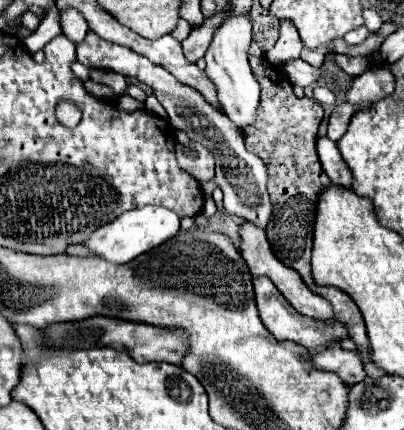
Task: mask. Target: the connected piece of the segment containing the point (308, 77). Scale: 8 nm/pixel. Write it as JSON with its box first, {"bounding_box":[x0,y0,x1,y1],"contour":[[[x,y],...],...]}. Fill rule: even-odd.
{"bounding_box":[282,60,324,86],"contour":[[[288,60],[282,64],[286,76],[300,86],[308,86],[308,84],[316,84],[320,82],[320,78],[324,76],[324,72],[320,68],[312,68],[310,64],[306,64],[304,60]]]}

